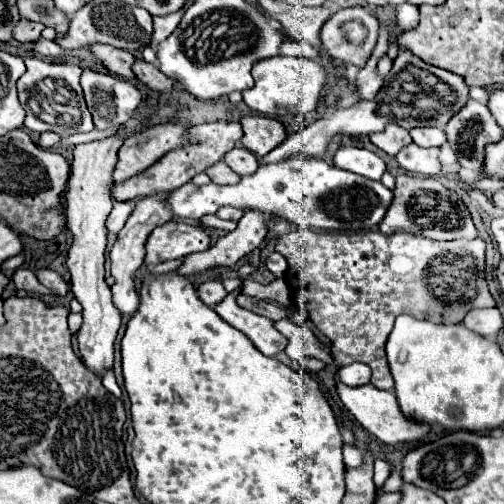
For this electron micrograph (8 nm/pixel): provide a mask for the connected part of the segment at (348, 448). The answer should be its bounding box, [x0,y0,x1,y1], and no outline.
[342,444,362,468]

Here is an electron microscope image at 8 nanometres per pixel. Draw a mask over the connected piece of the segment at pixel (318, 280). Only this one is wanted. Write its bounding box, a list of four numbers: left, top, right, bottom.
[276,228,496,390]

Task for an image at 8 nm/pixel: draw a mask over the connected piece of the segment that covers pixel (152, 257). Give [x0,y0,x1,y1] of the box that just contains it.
[144,220,210,266]

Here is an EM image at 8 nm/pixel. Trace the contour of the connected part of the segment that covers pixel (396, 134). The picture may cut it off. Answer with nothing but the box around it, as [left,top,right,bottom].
[370,124,412,156]

